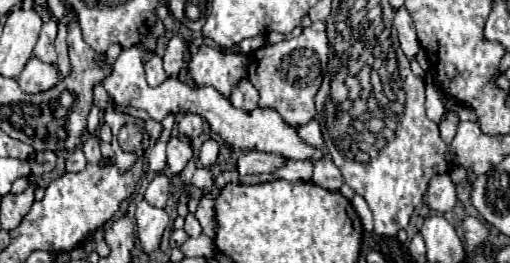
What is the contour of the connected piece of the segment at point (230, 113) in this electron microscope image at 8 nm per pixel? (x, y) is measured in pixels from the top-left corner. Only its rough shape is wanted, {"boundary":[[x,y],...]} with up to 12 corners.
{"boundary":[[122,50],[106,92],[116,104],[194,112],[234,150],[320,160],[272,108],[234,108],[214,88],[168,78],[150,88],[140,50]]}

